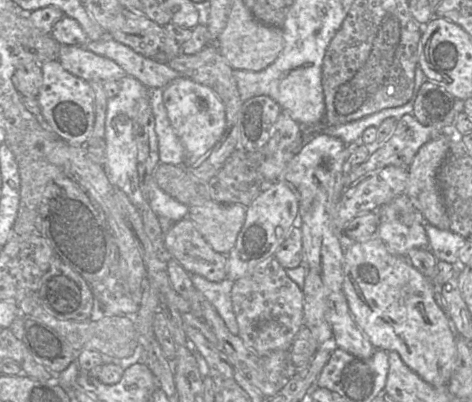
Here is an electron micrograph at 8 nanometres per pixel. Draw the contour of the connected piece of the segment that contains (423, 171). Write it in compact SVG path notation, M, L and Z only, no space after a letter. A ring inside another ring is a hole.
M448 134L441 135L436 140L424 144L415 155L407 169L408 180L406 194L413 206L422 214L424 221L441 230L450 230L450 218L437 183L437 172L448 156L451 140Z

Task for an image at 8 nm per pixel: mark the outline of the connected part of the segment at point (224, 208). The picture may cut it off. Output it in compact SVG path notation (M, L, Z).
M208 200L202 205L189 207L189 218L196 226L197 230L212 247L220 254L227 255L235 245L237 236L242 229L246 216L246 207L236 204L220 204Z

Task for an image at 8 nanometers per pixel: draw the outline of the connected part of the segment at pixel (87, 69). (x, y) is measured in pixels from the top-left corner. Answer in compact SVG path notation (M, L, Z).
M60 45L58 61L66 71L87 82L120 81L127 76L113 60L81 46Z

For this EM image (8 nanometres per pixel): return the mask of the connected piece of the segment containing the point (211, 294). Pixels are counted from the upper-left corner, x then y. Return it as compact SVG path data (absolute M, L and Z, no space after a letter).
M188 273L188 275L195 288L200 291L224 321L229 332L238 336L239 328L231 301L234 281L225 279L221 282L210 282L197 274Z

